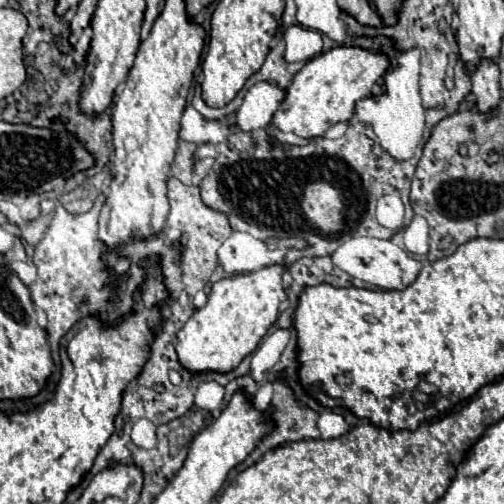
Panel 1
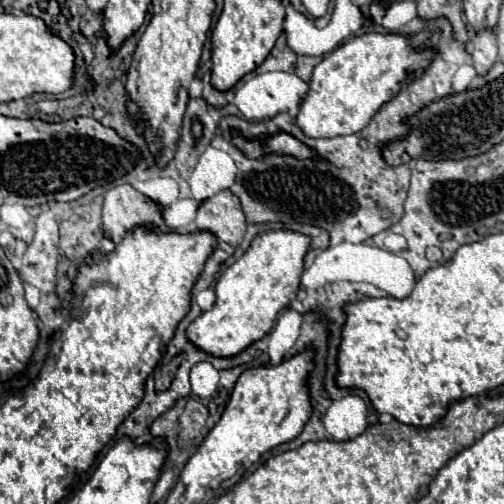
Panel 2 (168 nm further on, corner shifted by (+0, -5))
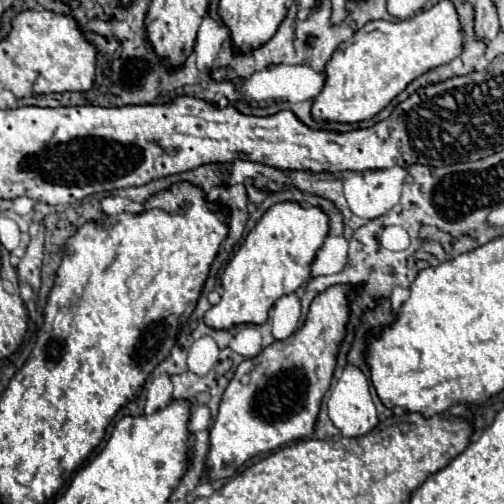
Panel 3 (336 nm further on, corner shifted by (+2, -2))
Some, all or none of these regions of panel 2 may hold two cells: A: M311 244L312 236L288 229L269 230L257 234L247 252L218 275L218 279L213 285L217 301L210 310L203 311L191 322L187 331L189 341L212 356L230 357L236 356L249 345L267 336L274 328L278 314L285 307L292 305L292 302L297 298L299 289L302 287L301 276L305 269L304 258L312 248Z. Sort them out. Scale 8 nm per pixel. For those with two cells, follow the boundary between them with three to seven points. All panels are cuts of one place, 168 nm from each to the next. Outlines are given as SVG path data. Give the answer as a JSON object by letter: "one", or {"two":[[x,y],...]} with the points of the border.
{"A":"one"}

